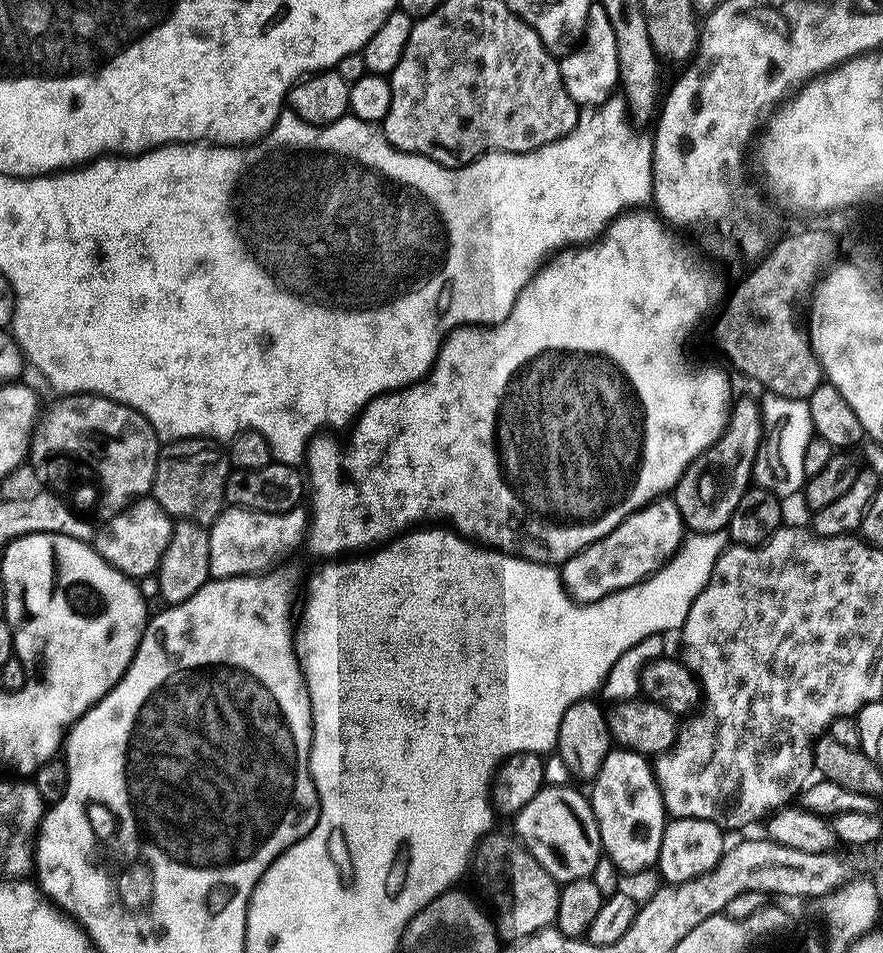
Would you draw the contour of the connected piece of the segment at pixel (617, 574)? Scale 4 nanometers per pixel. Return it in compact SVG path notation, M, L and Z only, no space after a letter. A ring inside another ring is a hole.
M654 499L638 511L631 512L617 528L610 530L610 534L606 534L598 542L586 546L581 552L565 560L559 569L560 578L564 581L564 588L573 600L581 604L601 600L612 592L620 592L623 588L641 584L642 581L652 576L661 566L668 563L668 559L680 548L685 535L684 518L676 505L675 499Z

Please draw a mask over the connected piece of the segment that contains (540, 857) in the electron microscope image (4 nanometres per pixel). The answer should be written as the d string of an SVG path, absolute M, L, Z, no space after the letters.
M541 788L538 794L534 794L534 798L530 798L530 802L526 802L526 806L522 806L520 812L515 813L514 820L516 832L520 835L519 843L558 882L589 879L594 866L602 859L600 831L594 818L591 799L585 793L583 796L576 788Z

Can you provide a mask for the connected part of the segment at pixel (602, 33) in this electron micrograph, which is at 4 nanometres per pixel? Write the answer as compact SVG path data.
M598 2L592 3L588 11L588 25L584 31L583 40L560 60L560 73L570 98L574 98L574 102L578 106L605 104L605 102L612 99L617 91L620 83L620 71L618 70L618 46L614 42L614 26L610 26L610 18L606 14L606 10Z

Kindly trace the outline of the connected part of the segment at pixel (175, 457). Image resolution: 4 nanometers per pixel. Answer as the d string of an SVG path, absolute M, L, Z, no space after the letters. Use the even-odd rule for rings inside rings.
M207 438L174 440L165 443L160 449L158 466L150 493L151 499L158 501L162 510L166 510L168 515L176 520L192 520L195 524L211 526L226 507L224 491L226 490L226 478L229 471L230 465L225 449Z

